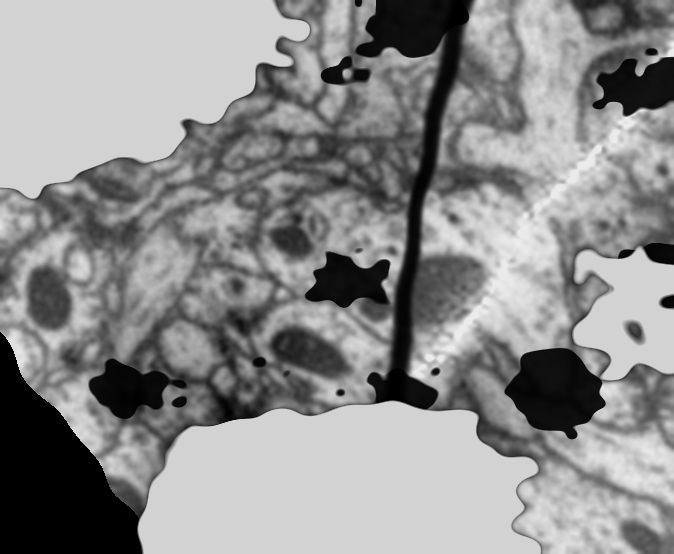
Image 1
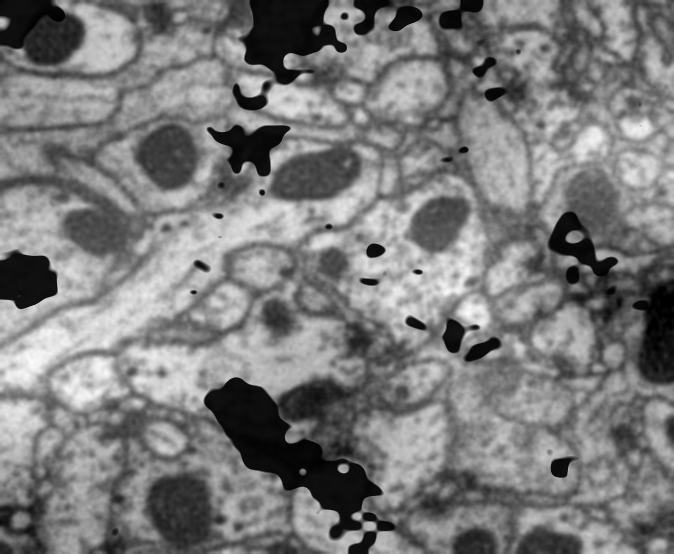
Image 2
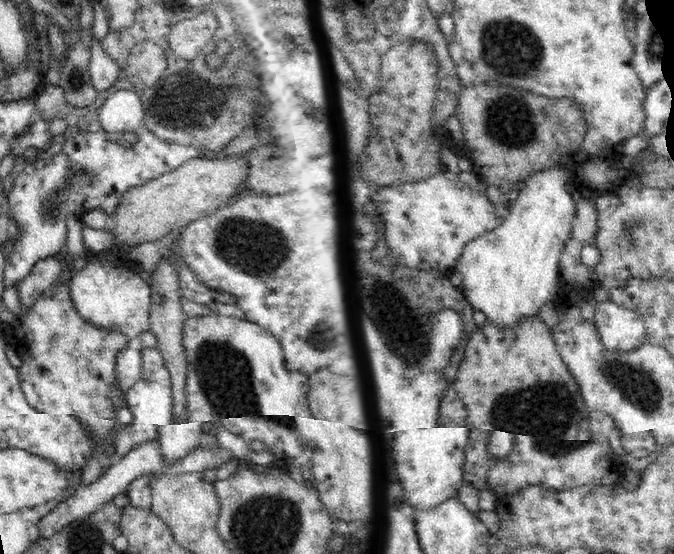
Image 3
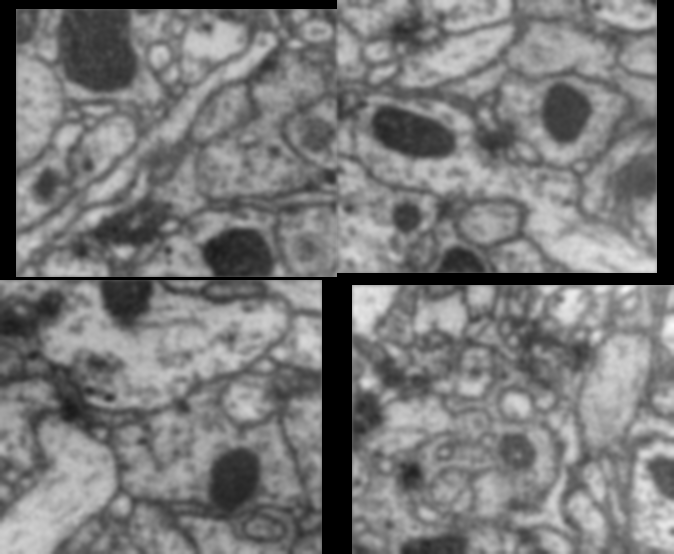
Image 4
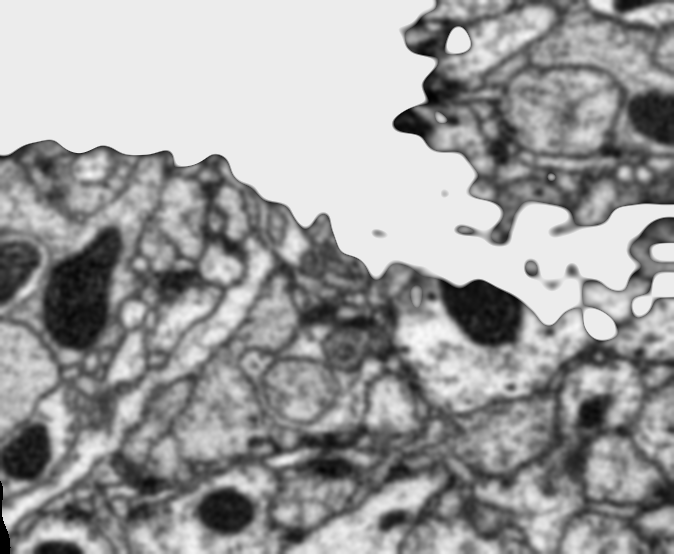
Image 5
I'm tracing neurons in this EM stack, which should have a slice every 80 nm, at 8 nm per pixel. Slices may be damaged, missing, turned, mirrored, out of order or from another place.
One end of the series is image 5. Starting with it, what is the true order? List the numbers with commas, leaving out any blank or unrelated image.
5, 1, 4, 2, 3

